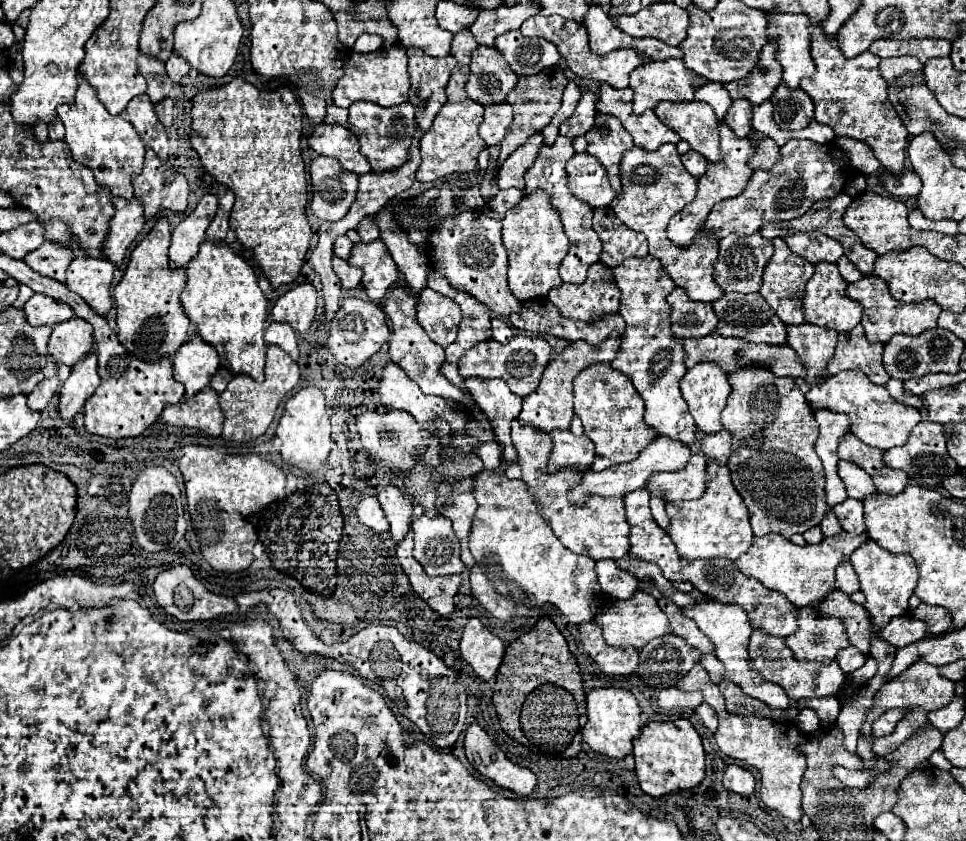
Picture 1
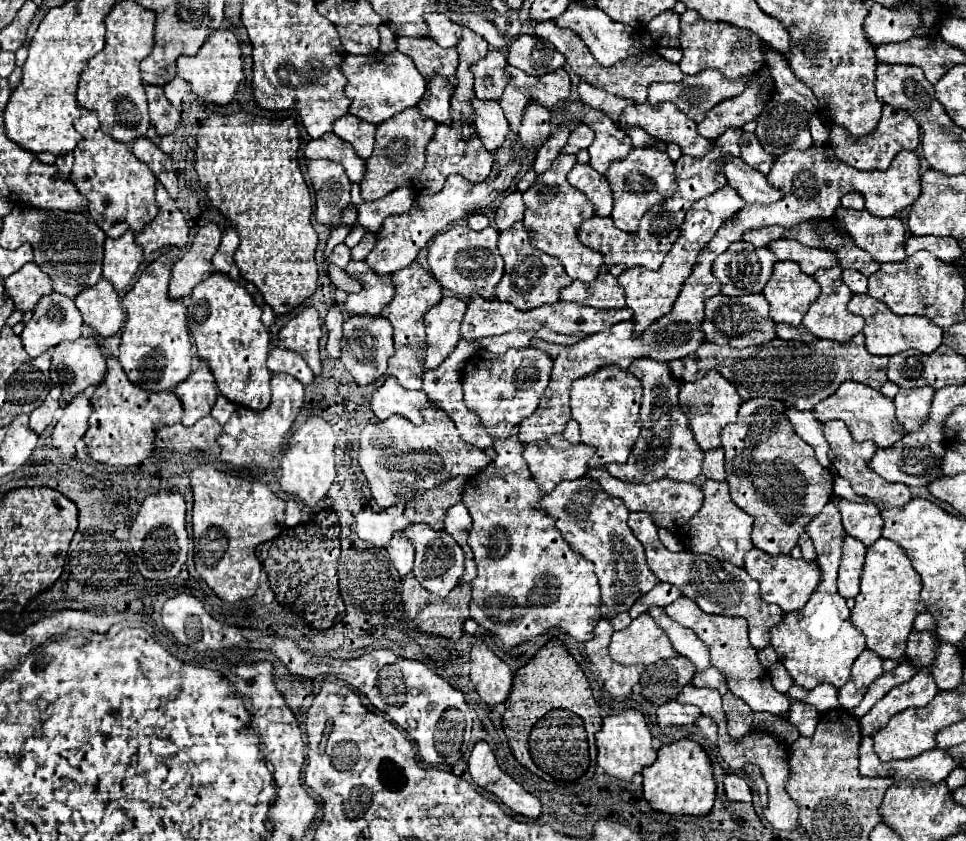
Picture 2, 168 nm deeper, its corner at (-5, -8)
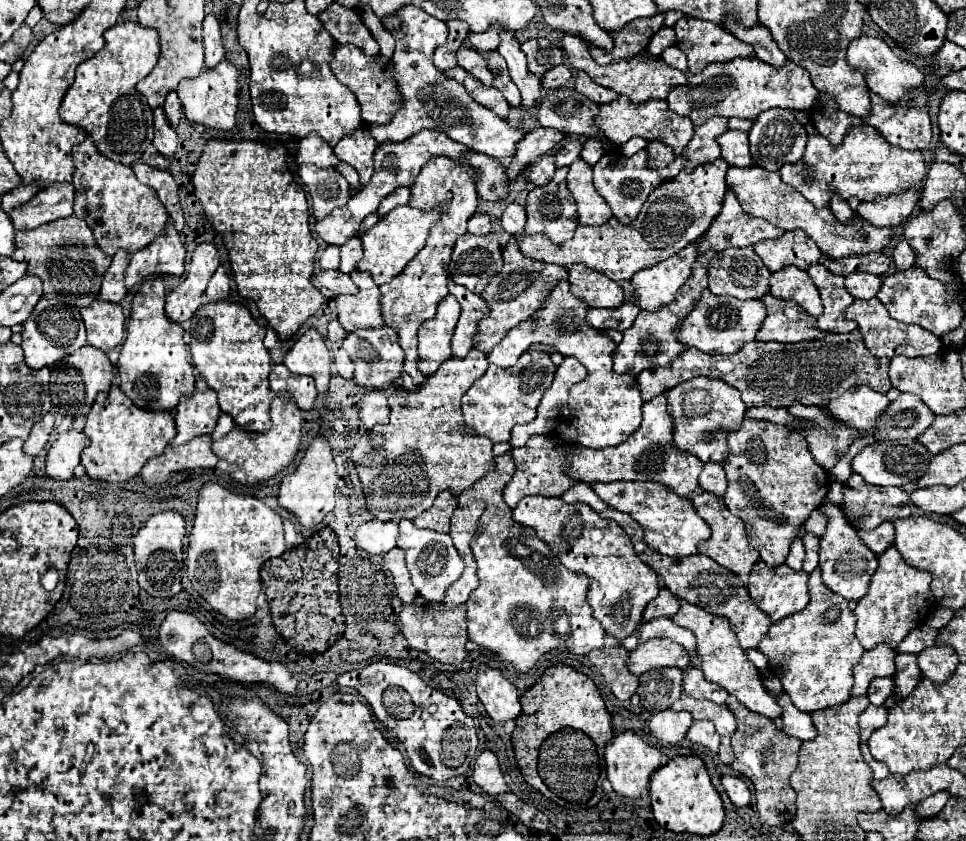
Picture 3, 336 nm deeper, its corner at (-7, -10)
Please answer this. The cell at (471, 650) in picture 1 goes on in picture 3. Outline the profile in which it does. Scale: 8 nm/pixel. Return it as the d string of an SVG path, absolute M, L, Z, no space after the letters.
M486 663L478 667L476 693L494 721L504 723L520 715L518 689L498 669L488 667Z

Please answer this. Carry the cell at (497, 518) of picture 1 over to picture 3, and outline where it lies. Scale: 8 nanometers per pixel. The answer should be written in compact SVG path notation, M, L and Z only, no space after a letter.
M508 453L496 457L496 471L482 477L474 487L458 495L458 505L466 507L482 501L484 513L478 531L472 539L472 553L478 563L480 585L470 593L468 607L468 637L484 649L498 653L518 671L526 673L540 655L562 649L574 655L586 655L604 645L604 629L594 619L586 599L590 579L562 567L552 549L536 535L532 527L512 519L512 509L502 499L502 489L516 473L514 459Z

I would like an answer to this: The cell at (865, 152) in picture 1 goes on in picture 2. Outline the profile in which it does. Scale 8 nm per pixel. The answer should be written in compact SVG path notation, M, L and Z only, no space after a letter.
M888 105L882 109L882 117L878 121L878 127L870 137L848 137L846 129L840 125L830 125L830 141L828 145L834 149L836 157L860 171L872 171L872 169L888 169L892 157L900 149L916 149L920 143L920 127L912 117L898 117L898 111L890 111Z

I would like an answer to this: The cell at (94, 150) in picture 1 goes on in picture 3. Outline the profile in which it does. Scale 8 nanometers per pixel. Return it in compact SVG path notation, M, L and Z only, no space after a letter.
M90 135L74 147L74 215L86 219L90 229L94 231L94 239L106 255L114 255L118 249L126 249L130 253L150 245L150 241L164 231L168 221L168 213L162 207L158 195L152 187L140 183L130 165L114 163L104 157Z

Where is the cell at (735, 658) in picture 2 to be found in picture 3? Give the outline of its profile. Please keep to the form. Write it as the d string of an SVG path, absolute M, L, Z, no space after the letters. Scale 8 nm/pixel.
M680 601L680 609L678 613L672 617L672 621L684 629L690 629L696 635L696 643L698 643L698 653L702 657L702 673L708 681L718 683L720 687L724 687L730 695L734 695L742 705L746 705L750 711L756 711L764 717L770 719L778 719L782 715L782 707L778 705L776 697L770 695L770 691L766 691L766 687L762 685L762 675L760 671L754 667L754 663L748 659L746 651L740 647L736 633L732 631L732 625L728 619L720 617L720 615L712 615L688 601Z

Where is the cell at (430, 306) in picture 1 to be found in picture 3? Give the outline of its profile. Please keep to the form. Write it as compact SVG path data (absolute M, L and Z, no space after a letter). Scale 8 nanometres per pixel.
M448 295L440 307L434 319L426 321L418 329L418 369L430 377L438 371L438 367L452 357L450 339L454 335L456 323L460 319L460 303L454 299L454 295Z

